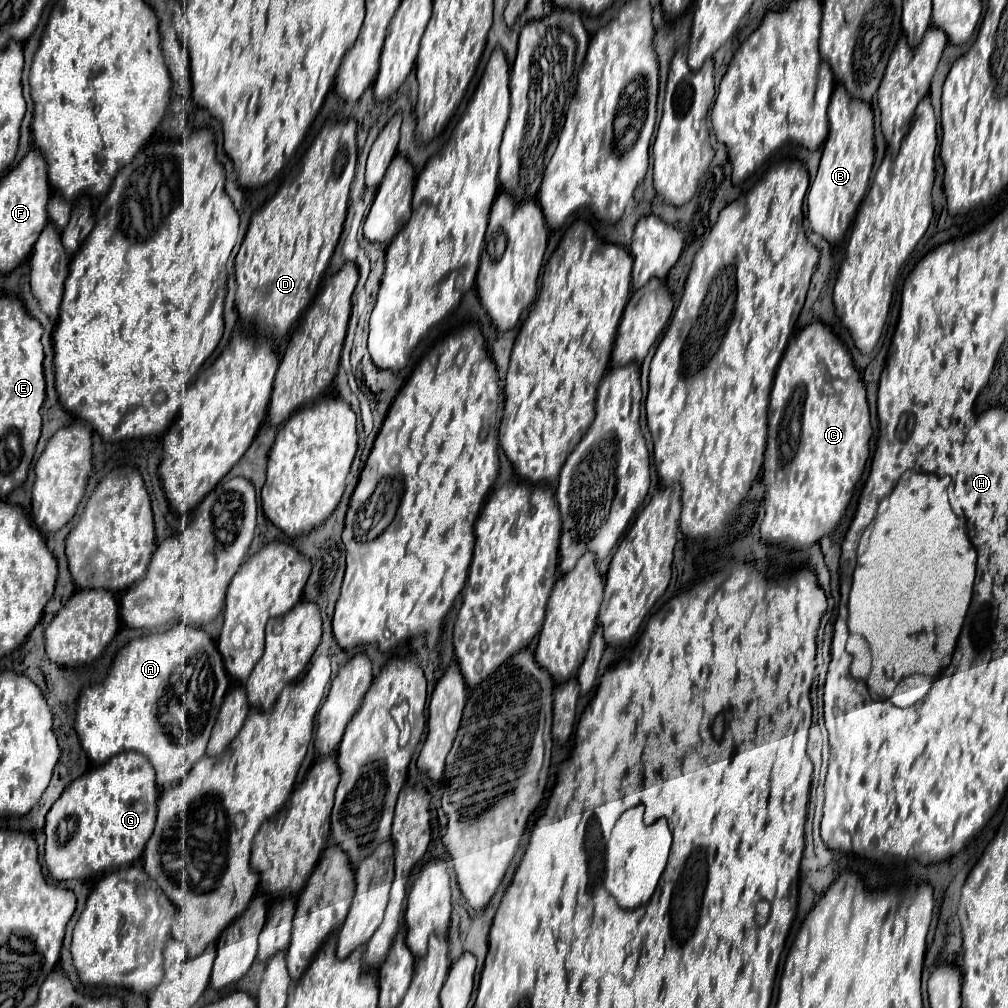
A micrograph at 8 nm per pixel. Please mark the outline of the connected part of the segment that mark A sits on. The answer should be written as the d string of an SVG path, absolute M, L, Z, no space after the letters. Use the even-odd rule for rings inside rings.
M173 626L167 632L131 640L115 656L115 662L103 684L85 688L81 692L81 700L77 702L77 734L81 736L81 744L89 758L97 764L103 764L115 754L127 750L145 754L157 772L157 786L171 788L185 778L185 774L193 768L193 764L201 756L205 756L207 740L227 688L229 676L223 666L223 658L215 648L215 642L209 638L209 634L191 626ZM177 668L179 668L179 696L173 696L173 712L159 712L157 704L171 690L173 674Z

